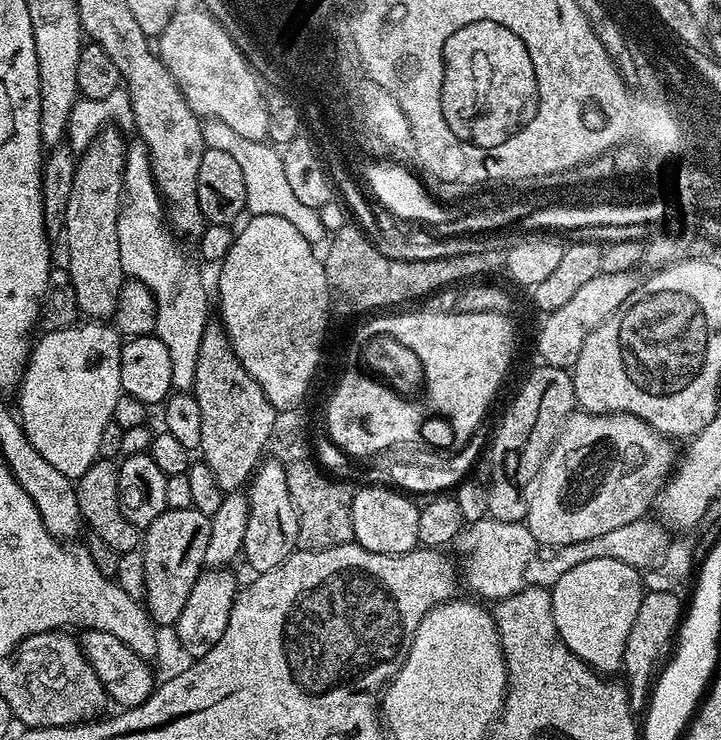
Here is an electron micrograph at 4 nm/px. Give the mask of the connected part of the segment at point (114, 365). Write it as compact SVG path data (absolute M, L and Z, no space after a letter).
M84 322L69 328L51 329L35 344L29 353L28 363L18 385L20 412L18 423L34 450L46 458L51 466L60 470L72 482L79 480L100 456L98 441L102 430L114 414L115 403L123 395L121 386L122 335L112 326L102 322Z

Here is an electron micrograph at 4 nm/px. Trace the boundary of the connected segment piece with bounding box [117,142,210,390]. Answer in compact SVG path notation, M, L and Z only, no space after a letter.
M143 142L135 143L127 145L123 153L123 195L117 218L122 270L125 277L140 281L152 292L156 300L154 334L170 353L172 387L188 390L195 382L199 346L210 321L208 292L204 289L204 280L195 262L180 249L181 241L174 235L166 219L166 205L160 189L156 187L148 147Z

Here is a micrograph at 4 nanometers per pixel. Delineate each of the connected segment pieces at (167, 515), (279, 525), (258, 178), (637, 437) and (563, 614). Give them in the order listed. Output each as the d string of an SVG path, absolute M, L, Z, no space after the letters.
M168 508L146 529L142 536L142 552L144 548L144 596L146 611L157 625L175 625L182 614L182 606L186 606L186 598L190 598L190 590L205 567L204 559L208 556L208 547L213 547L210 538L210 517L196 508Z
M265 459L256 468L246 488L248 521L242 549L256 574L274 570L298 548L298 514L290 498L290 486L286 486L286 467L279 459L272 459Z
M220 120L204 124L204 143L209 148L226 151L238 162L245 182L246 208L252 216L286 218L286 222L290 222L290 226L294 226L294 230L298 230L298 234L302 234L302 238L306 238L308 244L320 246L320 243L325 243L326 231L320 213L317 209L306 206L294 194L294 189L286 178L283 155L279 151L275 152L264 140L242 138L238 130L232 130Z
M573 411L564 421L556 443L544 459L534 481L536 496L528 496L527 525L542 544L568 544L609 533L626 523L645 519L648 507L657 503L664 485L677 463L673 441L656 432L645 420L629 412L592 413Z
M610 557L594 558L592 561L574 566L572 570L567 570L566 574L562 574L550 588L554 626L562 642L566 642L566 646L574 655L602 674L621 671L626 642L630 638L630 628L634 626L634 618L638 618L638 606L646 591L645 585L640 585L640 576L641 573L626 562Z

